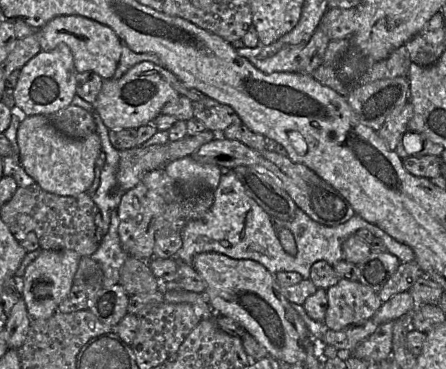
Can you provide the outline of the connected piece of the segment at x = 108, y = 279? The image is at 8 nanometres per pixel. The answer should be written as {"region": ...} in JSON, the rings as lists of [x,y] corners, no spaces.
{"region":[[[116,209],[111,212],[108,232],[103,236],[96,252],[91,255],[92,259],[100,264],[103,271],[103,288],[119,284],[121,267],[129,258],[120,243],[119,223]]]}

